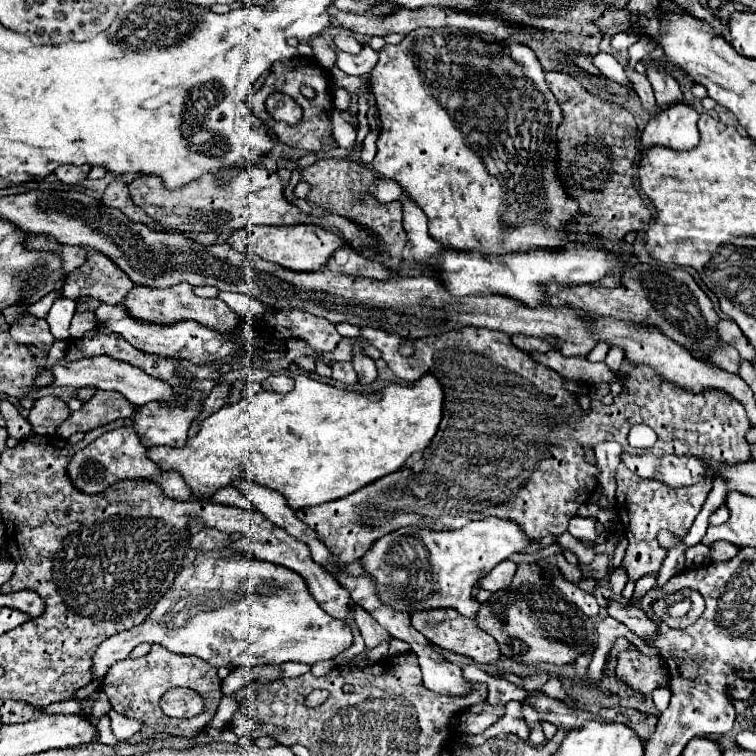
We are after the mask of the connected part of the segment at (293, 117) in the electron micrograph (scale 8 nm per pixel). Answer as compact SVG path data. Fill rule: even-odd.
M272 92L266 100L266 110L274 120L282 120L288 124L298 124L302 120L302 108L282 92Z

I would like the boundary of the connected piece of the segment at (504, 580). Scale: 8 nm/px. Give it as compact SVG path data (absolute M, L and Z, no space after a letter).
M506 560L500 562L484 580L482 580L482 590L496 592L496 590L506 590L512 584L512 576L516 572L516 564Z

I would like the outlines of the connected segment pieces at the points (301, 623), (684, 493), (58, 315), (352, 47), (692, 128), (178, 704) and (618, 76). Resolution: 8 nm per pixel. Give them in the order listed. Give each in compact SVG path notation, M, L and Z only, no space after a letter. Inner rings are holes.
M188 550L184 568L174 580L174 586L164 594L162 600L158 600L156 608L150 612L150 618L146 618L142 626L124 630L122 634L112 636L98 646L92 658L94 680L102 680L114 662L126 660L130 652L142 642L160 644L174 654L198 656L216 668L230 666L232 670L232 668L256 668L264 664L272 666L280 666L284 662L316 664L320 660L332 660L340 652L352 646L352 630L342 622L334 622L334 618L330 618L318 606L318 602L310 598L306 582L302 582L302 578L298 578L298 574L294 574L292 570L274 566L272 562L248 558L244 554L218 556L216 552L196 554L194 550Z
M620 466L616 470L616 482L618 482L618 502L620 511L617 511L619 520L624 526L623 531L628 538L626 554L622 560L622 568L628 574L628 580L640 580L642 576L656 574L662 566L666 548L658 542L658 532L668 530L674 536L686 536L688 528L692 526L694 518L698 516L708 492L712 490L712 480L706 478L706 482L690 488L670 490L668 486L662 486L660 482L648 482L626 470L626 466Z
M56 298L52 304L52 332L68 332L70 320L76 312L76 302L68 298Z
M350 34L334 36L334 44L336 44L336 48L340 48L342 52L348 52L348 54L358 54L358 50L362 50L362 44Z
M682 102L658 110L642 130L642 148L666 146L674 150L690 150L698 144L700 134L696 128L700 114Z
M168 690L160 702L162 710L172 718L190 718L204 710L202 698L194 694L194 690Z
M600 52L600 54L596 54L594 64L596 64L596 68L600 70L600 74L602 74L604 78L610 78L610 80L614 80L614 82L618 82L618 84L630 86L630 82L628 82L628 78L626 78L626 72L624 72L622 64L620 64L614 56L602 54L602 52Z

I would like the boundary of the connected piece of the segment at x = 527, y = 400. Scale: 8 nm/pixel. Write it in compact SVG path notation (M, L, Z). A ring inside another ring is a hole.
M466 326L460 330L450 330L442 336L424 338L406 342L396 334L386 334L384 330L362 328L360 338L368 340L374 348L382 352L384 362L392 368L392 372L412 384L426 374L438 378L444 388L444 408L442 422L438 426L436 436L430 446L424 450L422 460L412 466L402 466L400 470L352 492L340 500L332 500L314 508L296 510L296 518L308 524L316 536L330 550L332 564L350 564L370 550L372 542L382 538L384 534L406 528L420 526L430 530L458 530L464 528L472 520L480 518L502 518L516 522L522 532L534 540L540 540L548 534L564 534L568 530L568 520L576 514L578 506L588 502L594 490L586 490L588 478L592 480L598 474L598 468L586 464L584 446L594 444L606 438L622 444L626 452L636 452L630 448L626 436L634 424L650 426L658 440L646 450L656 456L696 456L706 458L710 468L720 466L722 462L746 462L750 456L750 446L746 442L746 432L752 428L744 406L734 400L730 394L718 388L706 388L700 394L692 394L670 380L664 380L662 374L656 374L648 366L636 366L624 377L622 391L615 396L610 405L592 400L590 412L576 412L574 394L564 390L564 380L554 370L536 364L526 352L512 346L510 338L504 332L484 330ZM400 346L414 346L414 356L400 356Z

